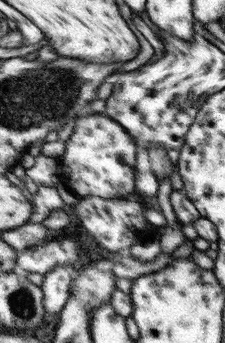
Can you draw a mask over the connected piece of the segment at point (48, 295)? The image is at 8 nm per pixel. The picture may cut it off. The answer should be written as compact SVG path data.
M56 266L44 274L44 307L48 314L59 315L65 308L72 291L74 269L71 266Z

